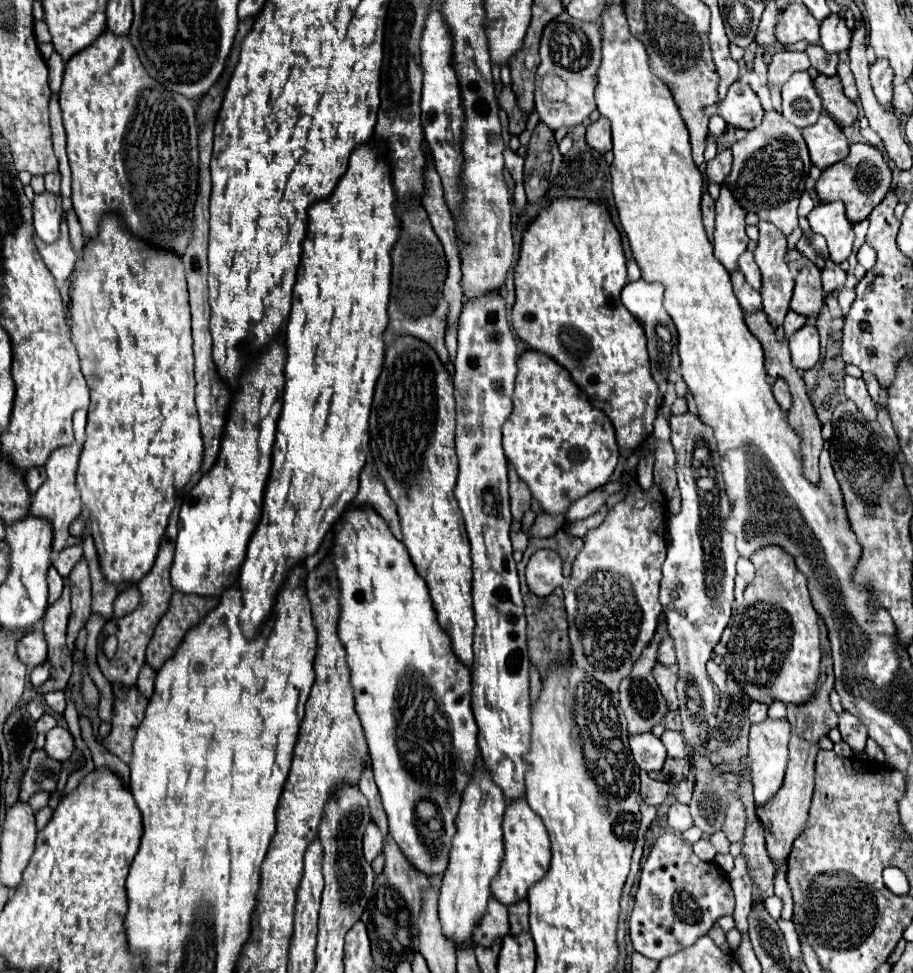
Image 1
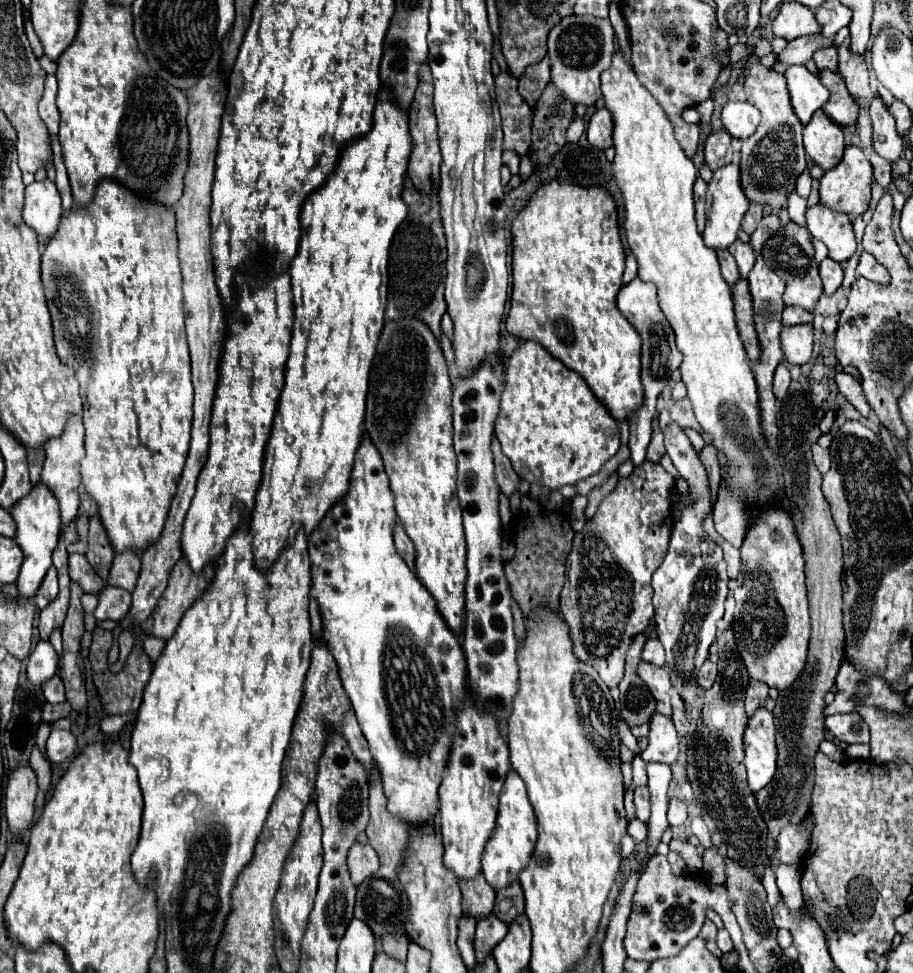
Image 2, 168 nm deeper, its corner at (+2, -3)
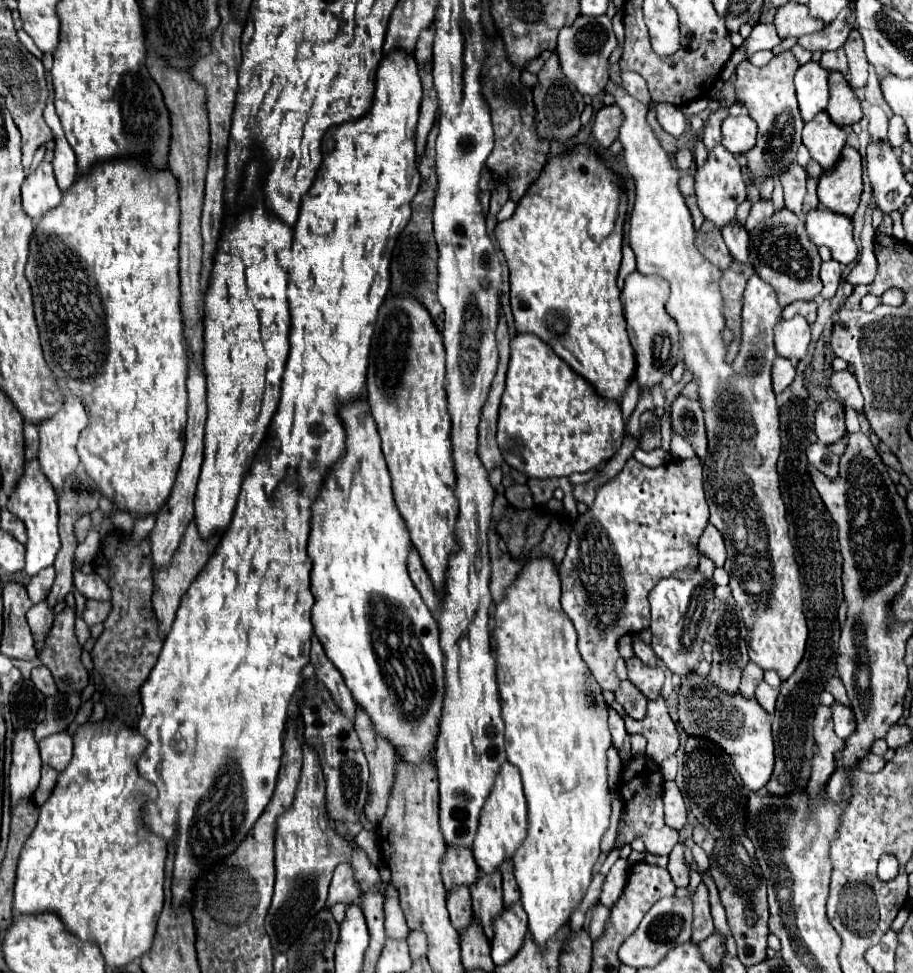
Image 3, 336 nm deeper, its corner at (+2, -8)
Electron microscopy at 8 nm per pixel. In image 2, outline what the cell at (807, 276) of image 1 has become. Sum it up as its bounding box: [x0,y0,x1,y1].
[762,222,822,310]

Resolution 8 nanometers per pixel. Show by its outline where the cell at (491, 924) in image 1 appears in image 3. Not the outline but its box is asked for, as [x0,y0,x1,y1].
[442,847,478,891]

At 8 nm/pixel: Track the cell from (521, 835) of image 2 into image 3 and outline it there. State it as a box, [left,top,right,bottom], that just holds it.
[472,761,528,875]

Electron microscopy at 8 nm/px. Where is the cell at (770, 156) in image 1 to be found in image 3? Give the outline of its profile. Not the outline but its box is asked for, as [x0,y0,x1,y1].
[736,51,804,187]

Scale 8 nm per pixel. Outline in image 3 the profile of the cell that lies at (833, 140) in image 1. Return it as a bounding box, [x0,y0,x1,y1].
[802,111,846,171]

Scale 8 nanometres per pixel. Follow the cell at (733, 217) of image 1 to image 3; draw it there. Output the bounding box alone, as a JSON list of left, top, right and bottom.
[696,145,746,229]

